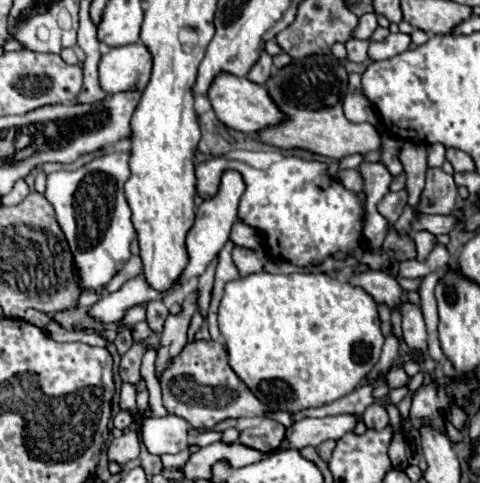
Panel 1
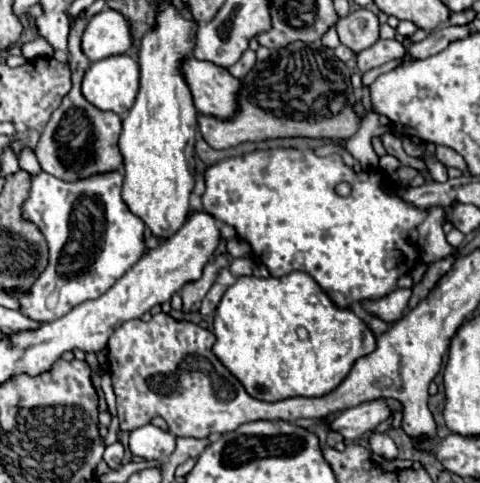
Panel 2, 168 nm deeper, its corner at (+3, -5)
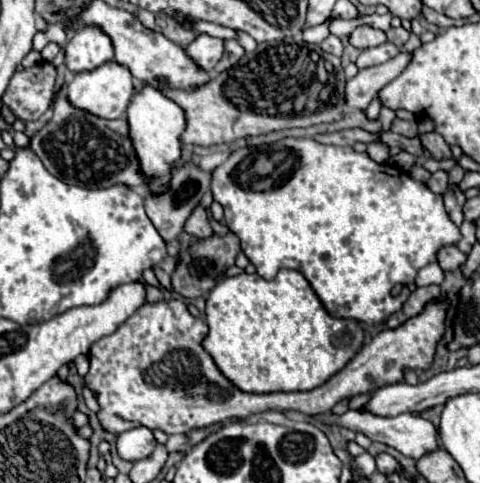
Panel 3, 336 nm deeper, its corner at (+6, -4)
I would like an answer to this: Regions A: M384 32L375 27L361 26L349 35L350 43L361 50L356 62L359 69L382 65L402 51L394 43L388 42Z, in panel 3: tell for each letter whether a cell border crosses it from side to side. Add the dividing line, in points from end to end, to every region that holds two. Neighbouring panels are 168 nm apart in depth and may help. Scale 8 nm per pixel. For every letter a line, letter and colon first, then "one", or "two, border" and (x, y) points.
A: two, border (387, 42), (373, 46), (360, 49)

